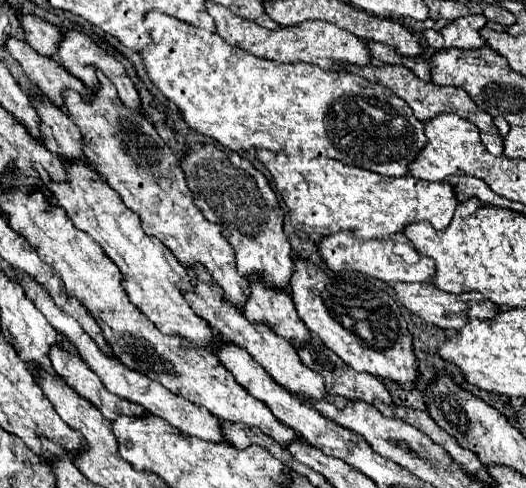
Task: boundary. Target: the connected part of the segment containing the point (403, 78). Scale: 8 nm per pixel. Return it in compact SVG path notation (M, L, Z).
M376 63L376 65L372 65L372 69L370 69L370 67L360 67L358 73L360 73L362 77L366 77L366 79L378 81L380 85L392 89L398 97L402 97L402 99L412 107L414 115L416 115L420 121L424 121L424 123L430 121L430 119L434 119L434 117L440 115L440 113L456 113L456 115L460 115L462 119L472 121L472 123L480 129L482 141L484 141L484 145L488 147L488 151L494 156L500 156L504 153L504 139L502 139L500 131L496 129L492 117L490 117L486 111L482 111L482 109L466 95L466 91L462 91L462 89L458 89L458 87L438 87L438 85L434 85L434 83L424 83L422 79L414 77L410 69L406 69L406 67L402 67L402 65L382 65L382 63L378 65L378 63Z

